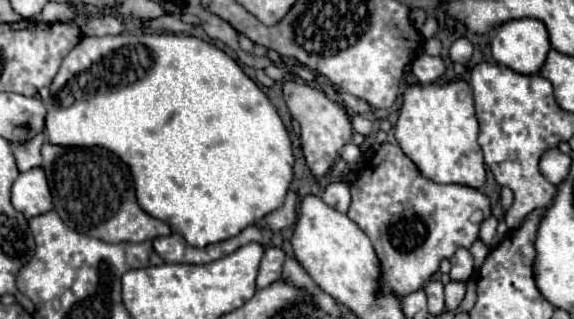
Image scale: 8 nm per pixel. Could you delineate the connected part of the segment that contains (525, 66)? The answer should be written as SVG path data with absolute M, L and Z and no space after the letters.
M513 19L495 29L493 59L517 73L533 75L551 49L547 29L537 19Z

